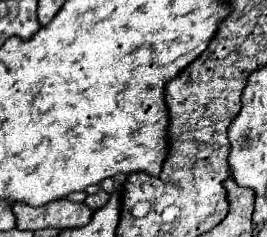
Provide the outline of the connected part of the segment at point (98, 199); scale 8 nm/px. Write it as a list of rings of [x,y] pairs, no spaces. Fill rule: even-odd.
[[[100,190],[100,192],[94,194],[94,196],[86,196],[86,204],[88,204],[88,208],[98,210],[98,208],[102,208],[102,206],[108,202],[108,198],[110,198],[110,194],[104,192],[104,190]]]

